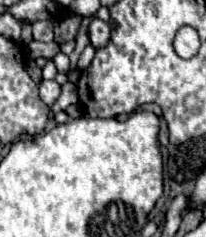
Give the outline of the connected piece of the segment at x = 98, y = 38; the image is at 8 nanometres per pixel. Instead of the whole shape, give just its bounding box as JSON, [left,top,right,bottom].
[90,18,110,50]

